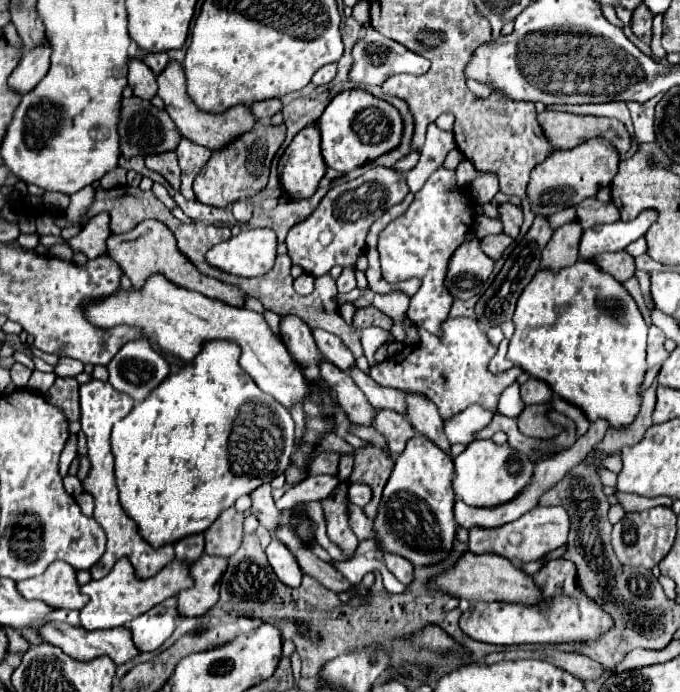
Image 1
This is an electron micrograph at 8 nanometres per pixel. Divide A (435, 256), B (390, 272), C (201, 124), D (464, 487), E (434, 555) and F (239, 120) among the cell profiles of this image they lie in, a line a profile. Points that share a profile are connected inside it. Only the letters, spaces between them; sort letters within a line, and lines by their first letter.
A B
C F
D
E

